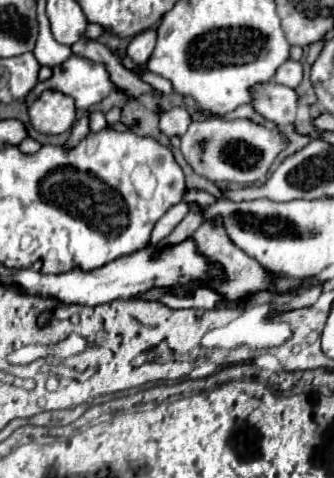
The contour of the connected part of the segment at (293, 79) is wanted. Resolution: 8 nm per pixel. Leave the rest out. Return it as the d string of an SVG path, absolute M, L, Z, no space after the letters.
M286 60L286 64L282 64L278 68L278 72L274 74L272 80L278 82L278 84L296 88L302 82L302 64L300 62L294 62L294 60Z

